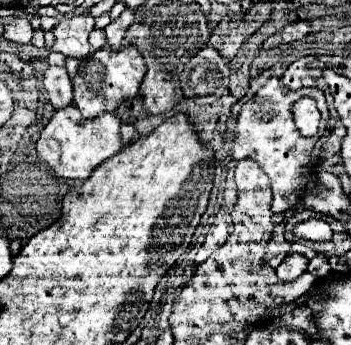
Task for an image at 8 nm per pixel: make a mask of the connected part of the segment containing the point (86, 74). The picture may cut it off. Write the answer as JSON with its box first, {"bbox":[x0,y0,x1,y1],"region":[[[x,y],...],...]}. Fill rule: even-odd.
{"bbox":[73,46,145,118],"region":[[[133,46],[123,48],[119,52],[101,48],[93,56],[81,60],[79,74],[73,80],[75,106],[79,108],[83,118],[95,118],[103,112],[113,112],[119,108],[119,104],[123,100],[135,98],[139,94],[143,76],[145,76],[145,62],[143,62],[143,56],[137,54],[137,50]]]}

